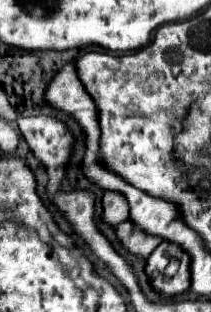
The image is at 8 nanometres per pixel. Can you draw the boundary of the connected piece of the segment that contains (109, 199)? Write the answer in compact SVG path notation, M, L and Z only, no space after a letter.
M105 193L103 195L103 221L117 227L119 223L127 221L127 201L119 193Z

